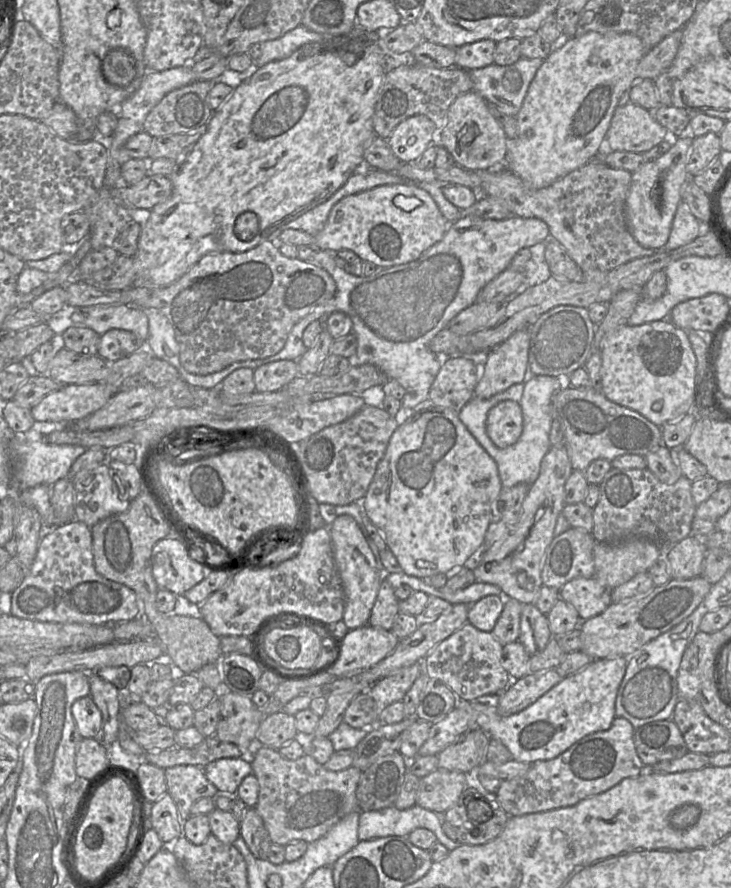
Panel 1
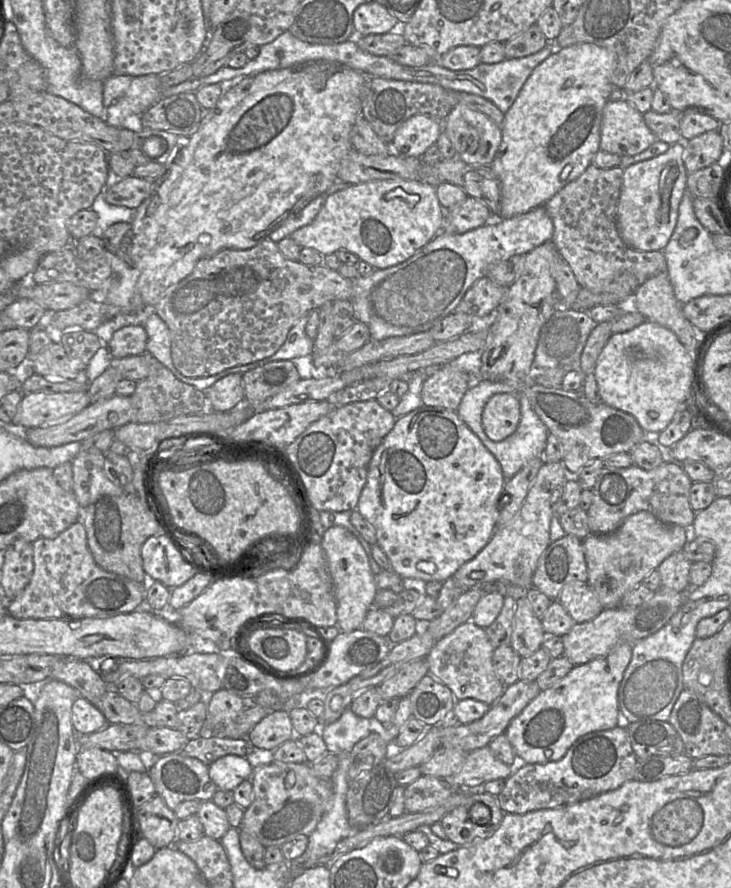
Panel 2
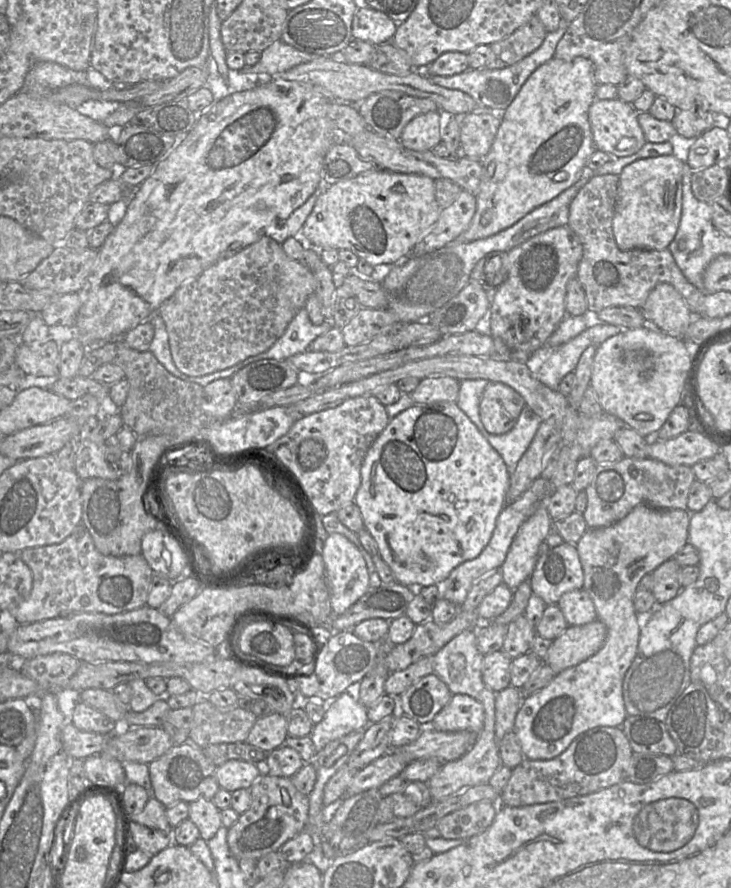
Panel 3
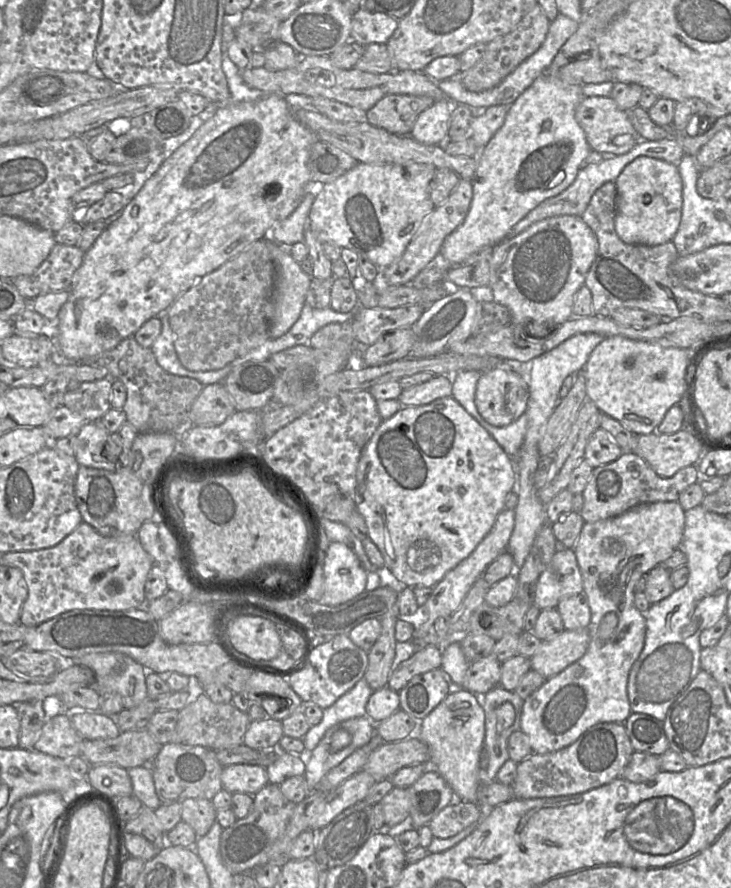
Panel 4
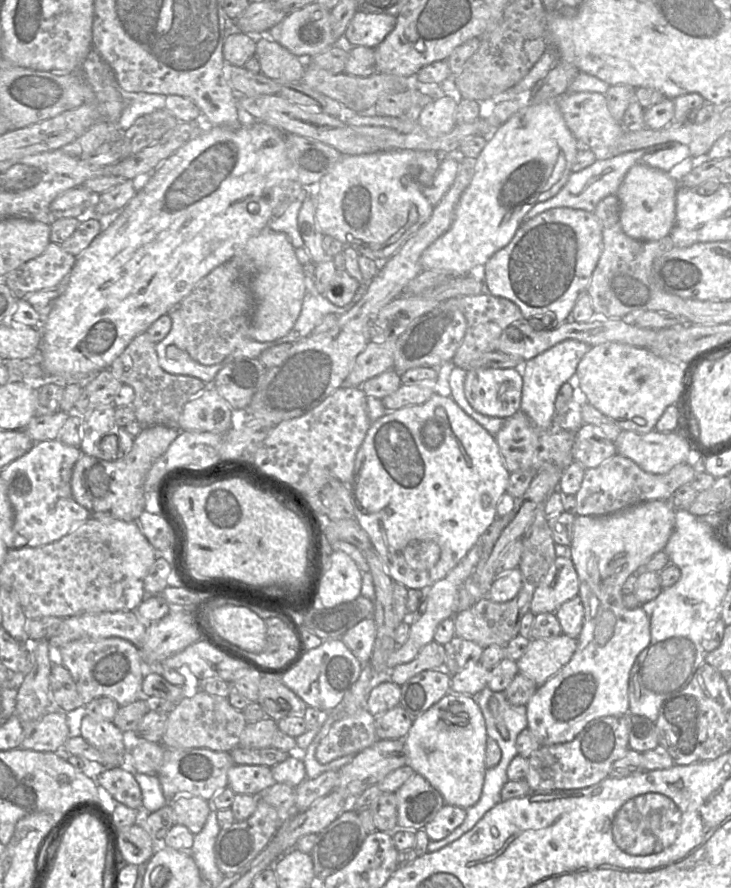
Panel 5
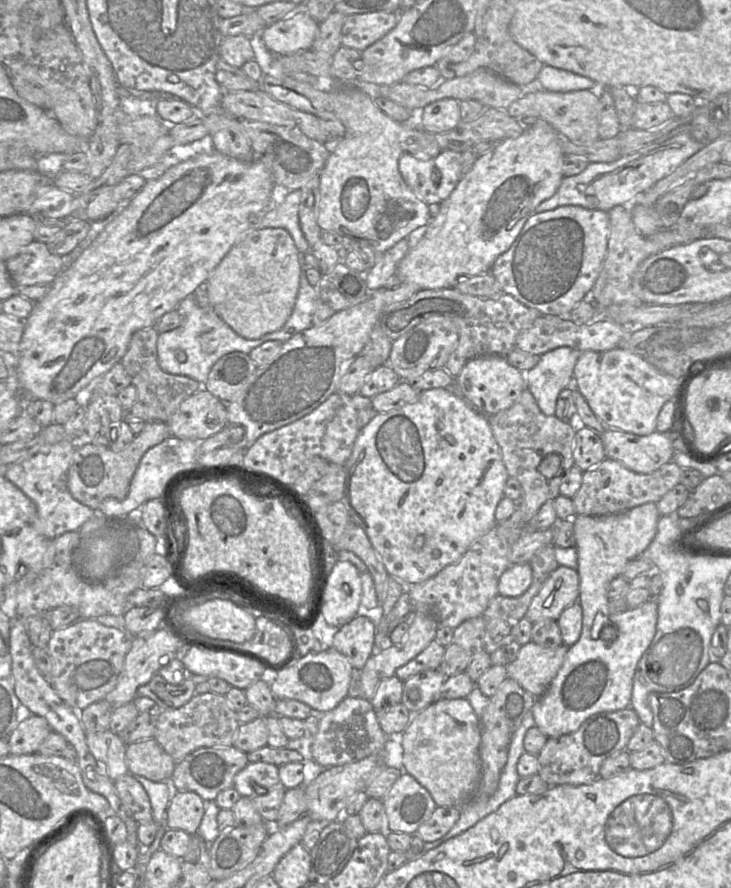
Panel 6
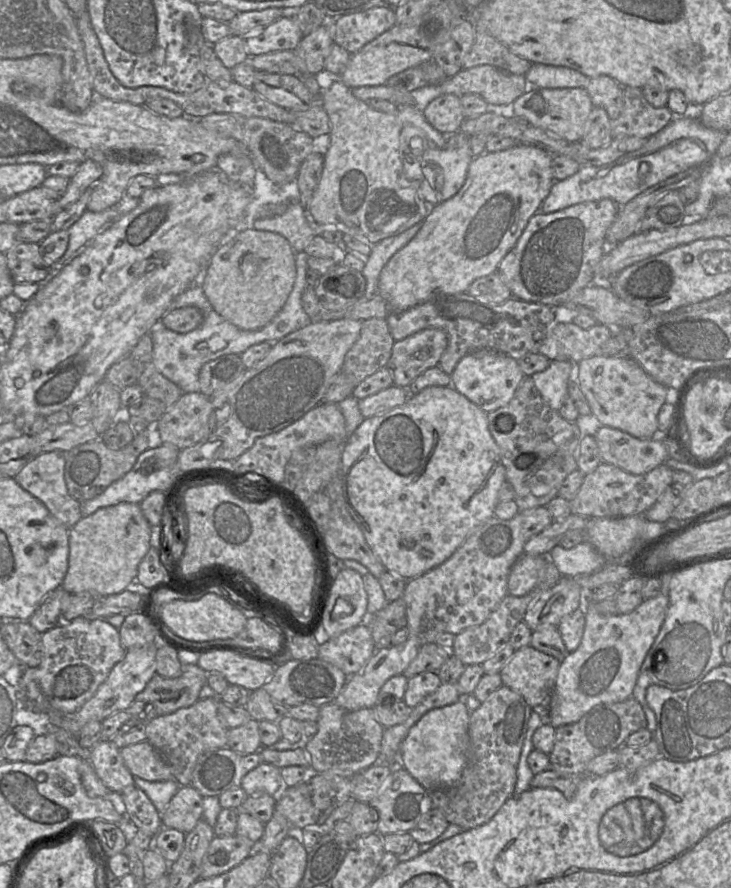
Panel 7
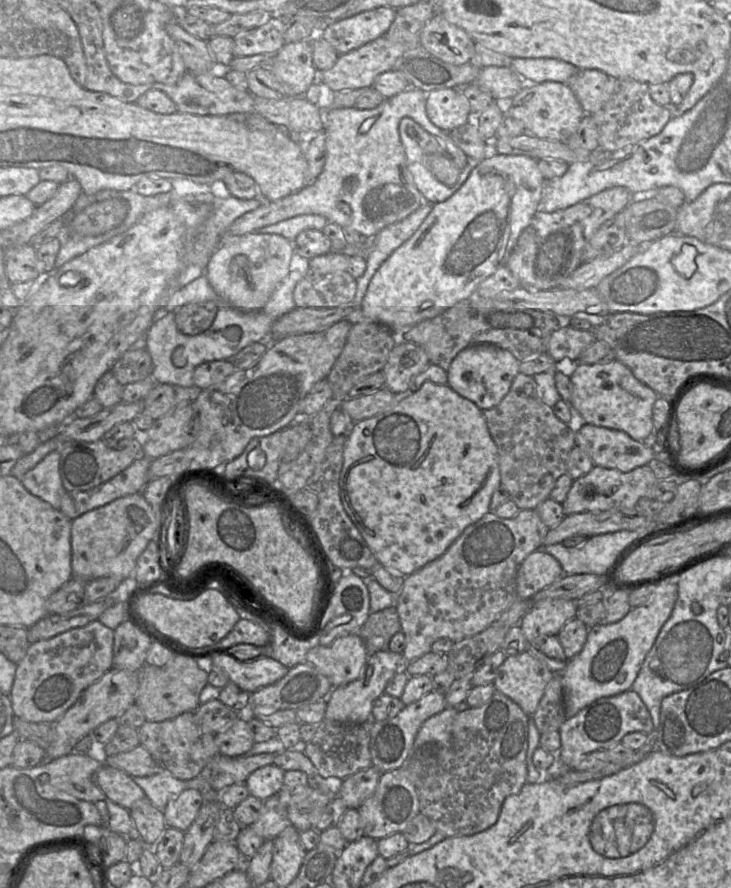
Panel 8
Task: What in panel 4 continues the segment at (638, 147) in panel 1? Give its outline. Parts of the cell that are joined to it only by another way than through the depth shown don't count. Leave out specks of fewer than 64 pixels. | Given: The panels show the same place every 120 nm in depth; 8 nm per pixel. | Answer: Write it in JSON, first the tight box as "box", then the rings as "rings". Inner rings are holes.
{"box":[575,96,640,157],"rings":[[[592,96],[581,100],[576,107],[575,118],[584,131],[591,150],[601,153],[604,157],[609,157],[625,154],[640,141],[627,112],[621,110],[610,96]]]}

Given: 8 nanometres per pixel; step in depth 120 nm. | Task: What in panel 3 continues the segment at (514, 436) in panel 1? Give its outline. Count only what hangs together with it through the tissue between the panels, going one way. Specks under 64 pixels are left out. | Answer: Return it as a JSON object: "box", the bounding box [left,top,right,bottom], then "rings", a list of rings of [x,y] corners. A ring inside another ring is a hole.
{"box":[479,382,524,435],"rings":[[[489,382],[481,396],[479,415],[487,432],[501,435],[514,427],[524,406],[524,398],[513,388]]]}

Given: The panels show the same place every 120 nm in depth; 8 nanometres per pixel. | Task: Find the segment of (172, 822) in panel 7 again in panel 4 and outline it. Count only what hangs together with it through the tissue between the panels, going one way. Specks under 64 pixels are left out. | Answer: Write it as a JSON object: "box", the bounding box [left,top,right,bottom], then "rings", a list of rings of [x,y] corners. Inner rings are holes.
{"box":[180,798,217,838],"rings":[[[187,798],[180,803],[182,821],[192,827],[198,838],[206,835],[216,821],[217,810],[212,801],[202,798]]]}

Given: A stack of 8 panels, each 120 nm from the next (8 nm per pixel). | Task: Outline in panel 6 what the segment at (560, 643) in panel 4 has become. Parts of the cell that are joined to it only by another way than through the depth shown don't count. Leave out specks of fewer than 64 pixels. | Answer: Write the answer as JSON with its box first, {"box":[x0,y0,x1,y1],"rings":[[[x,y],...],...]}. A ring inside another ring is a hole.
{"box":[506,641,567,697],"rings":[[[530,641],[521,646],[515,660],[506,666],[508,678],[514,679],[535,697],[542,696],[562,666],[567,648],[564,644],[553,648],[543,647]]]}

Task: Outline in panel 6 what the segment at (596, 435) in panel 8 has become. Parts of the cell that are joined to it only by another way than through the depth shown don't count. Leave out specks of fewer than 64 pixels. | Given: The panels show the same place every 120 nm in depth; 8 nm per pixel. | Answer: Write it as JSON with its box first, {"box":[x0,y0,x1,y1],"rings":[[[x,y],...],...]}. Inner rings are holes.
{"box":[601,429,674,474],"rings":[[[606,429],[601,434],[607,458],[614,459],[628,469],[649,474],[673,459],[674,451],[667,434],[657,430],[645,436],[618,429]]]}

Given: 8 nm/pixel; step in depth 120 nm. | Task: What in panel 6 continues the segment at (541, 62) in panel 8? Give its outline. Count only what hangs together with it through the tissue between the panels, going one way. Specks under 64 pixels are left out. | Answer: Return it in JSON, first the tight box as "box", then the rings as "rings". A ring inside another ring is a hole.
{"box":[537,65,599,92],"rings":[[[544,65],[537,75],[543,90],[552,92],[570,92],[576,90],[599,90],[593,80],[579,74]]]}

